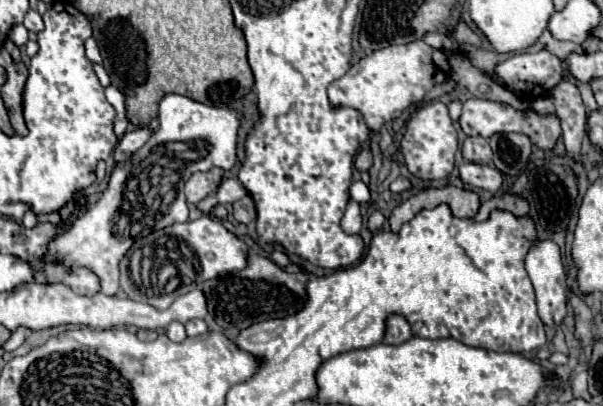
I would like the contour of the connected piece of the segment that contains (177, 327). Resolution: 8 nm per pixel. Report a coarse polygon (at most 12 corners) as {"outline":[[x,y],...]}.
{"outline":[[171,322],[167,336],[173,342],[187,338],[185,326],[181,322]]}

